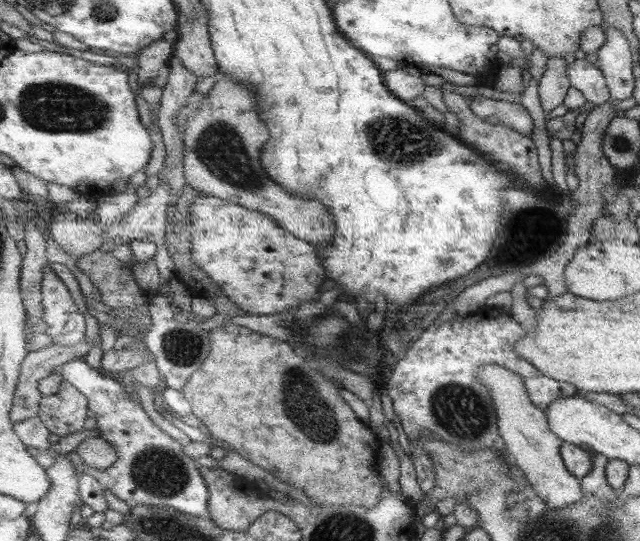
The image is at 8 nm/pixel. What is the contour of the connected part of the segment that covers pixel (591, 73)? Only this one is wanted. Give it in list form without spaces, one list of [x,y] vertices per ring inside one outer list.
[[[581,55],[571,63],[565,62],[564,74],[570,87],[580,91],[587,102],[599,105],[610,99],[603,74]]]

